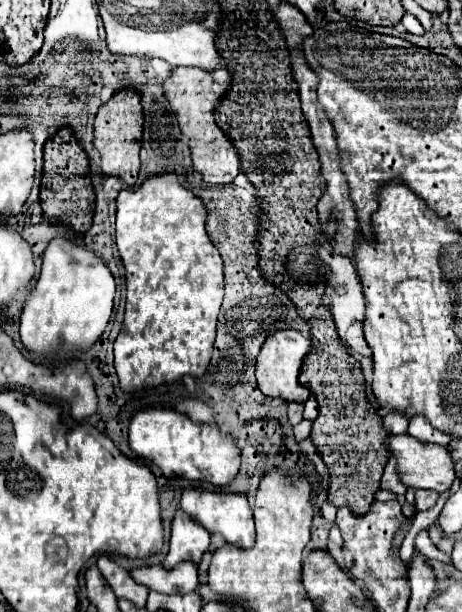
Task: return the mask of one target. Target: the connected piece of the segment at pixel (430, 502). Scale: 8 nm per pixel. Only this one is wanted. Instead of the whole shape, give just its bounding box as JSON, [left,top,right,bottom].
[416,489,438,511]

